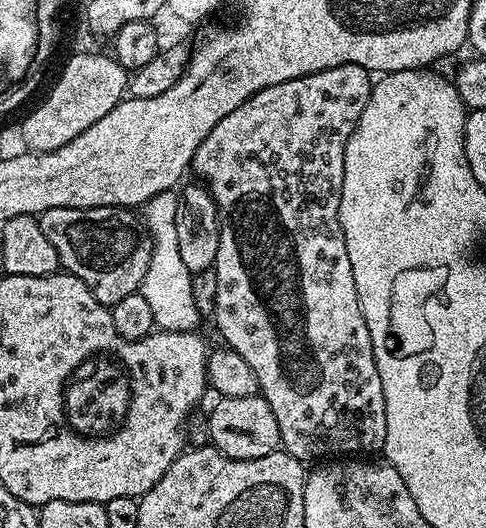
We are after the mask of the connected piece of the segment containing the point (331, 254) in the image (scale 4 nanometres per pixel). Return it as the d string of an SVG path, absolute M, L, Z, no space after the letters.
M340 64L336 68L312 72L296 80L284 80L284 84L272 84L272 88L264 88L256 92L256 96L244 100L236 112L228 112L228 116L224 116L224 120L220 120L220 124L216 124L208 136L204 136L204 144L200 144L194 153L192 163L193 173L198 173L203 178L199 179L208 184L218 209L220 248L216 248L216 260L212 267L216 272L216 300L212 319L226 341L223 343L244 356L248 366L256 372L261 397L268 400L276 416L276 424L280 424L281 449L303 464L310 464L313 458L330 460L335 456L374 456L377 450L379 453L386 449L386 397L380 384L380 372L374 363L372 336L360 308L356 280L352 280L352 260L348 260L348 248L340 224L344 152L352 132L358 126L360 112L364 112L368 104L371 85L371 71L356 64Z

